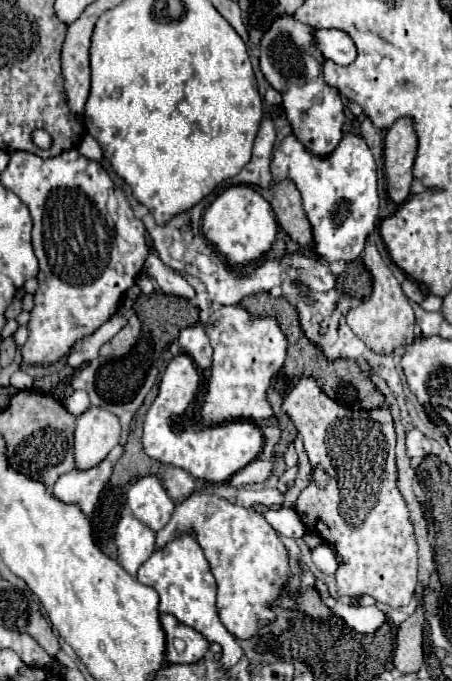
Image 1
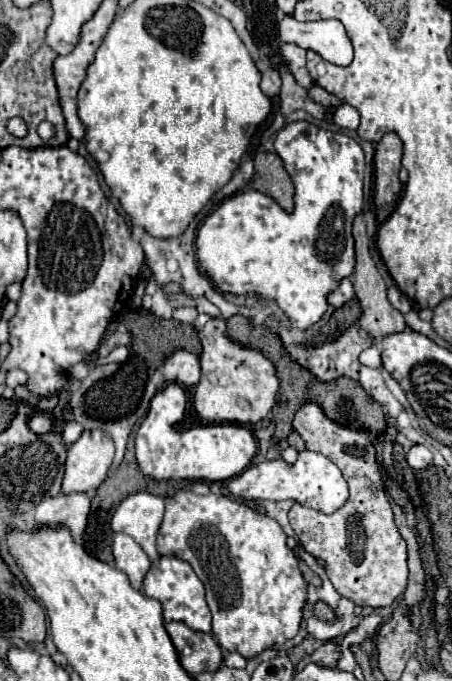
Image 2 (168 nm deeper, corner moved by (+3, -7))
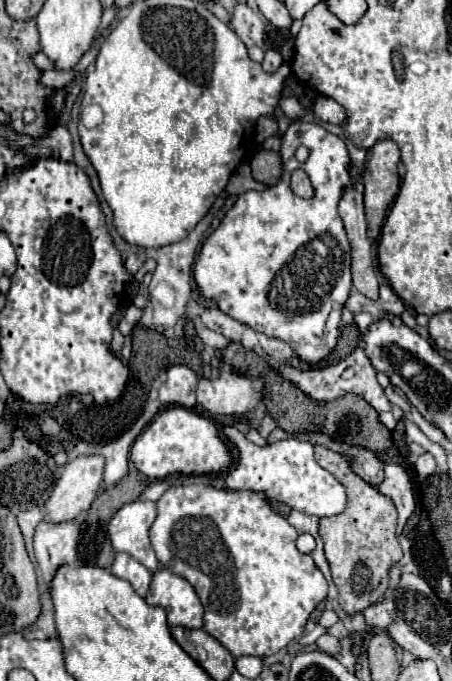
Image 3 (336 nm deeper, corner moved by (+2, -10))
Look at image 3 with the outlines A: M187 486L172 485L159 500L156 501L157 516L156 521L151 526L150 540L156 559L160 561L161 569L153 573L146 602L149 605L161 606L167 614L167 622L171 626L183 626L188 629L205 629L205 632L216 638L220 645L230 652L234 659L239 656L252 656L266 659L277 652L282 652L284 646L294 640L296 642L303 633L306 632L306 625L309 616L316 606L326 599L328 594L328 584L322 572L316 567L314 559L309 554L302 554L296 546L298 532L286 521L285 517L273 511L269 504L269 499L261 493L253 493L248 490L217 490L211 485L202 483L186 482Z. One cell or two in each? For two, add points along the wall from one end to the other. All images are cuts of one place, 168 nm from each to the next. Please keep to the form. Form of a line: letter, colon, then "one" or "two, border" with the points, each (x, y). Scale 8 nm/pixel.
A: two, border (161, 567), (167, 567), (181, 575), (192, 586), (203, 608), (204, 627)

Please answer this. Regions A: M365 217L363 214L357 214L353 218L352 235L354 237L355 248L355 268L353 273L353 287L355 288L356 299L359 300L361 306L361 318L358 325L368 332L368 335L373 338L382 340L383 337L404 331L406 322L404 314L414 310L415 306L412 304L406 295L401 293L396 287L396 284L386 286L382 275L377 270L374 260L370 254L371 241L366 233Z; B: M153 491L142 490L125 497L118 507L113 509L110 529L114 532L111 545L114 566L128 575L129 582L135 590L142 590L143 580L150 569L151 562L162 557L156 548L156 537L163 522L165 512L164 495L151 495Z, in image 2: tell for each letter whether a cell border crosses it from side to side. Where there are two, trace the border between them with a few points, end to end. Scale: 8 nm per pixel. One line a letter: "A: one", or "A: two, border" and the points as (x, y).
A: two, border (388, 286), (386, 288), (386, 297), (403, 314)
B: two, border (114, 534), (119, 532), (128, 534), (142, 549), (150, 562)

